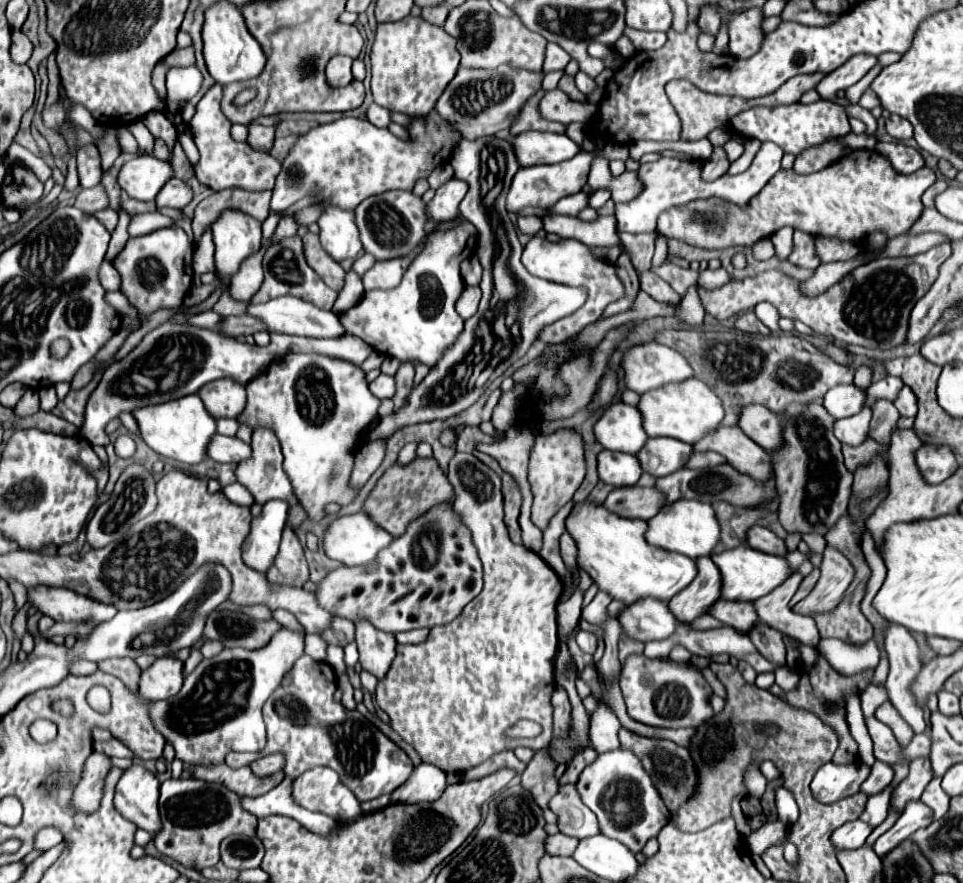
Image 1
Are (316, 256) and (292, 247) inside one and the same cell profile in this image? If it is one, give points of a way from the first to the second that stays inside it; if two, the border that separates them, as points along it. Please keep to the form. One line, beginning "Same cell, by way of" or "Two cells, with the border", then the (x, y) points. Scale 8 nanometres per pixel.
Two cells, with the border (302, 238), (306, 261), (331, 288), (338, 292)

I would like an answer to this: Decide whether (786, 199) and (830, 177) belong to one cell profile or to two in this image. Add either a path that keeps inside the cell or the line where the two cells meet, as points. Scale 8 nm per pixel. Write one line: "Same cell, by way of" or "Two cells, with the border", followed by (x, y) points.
Same cell, by way of (807, 186)

